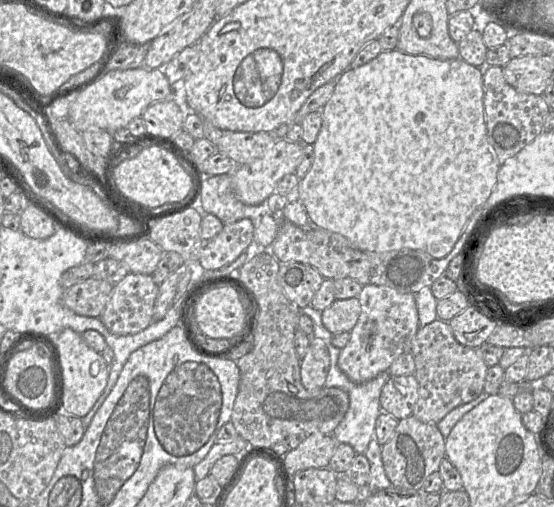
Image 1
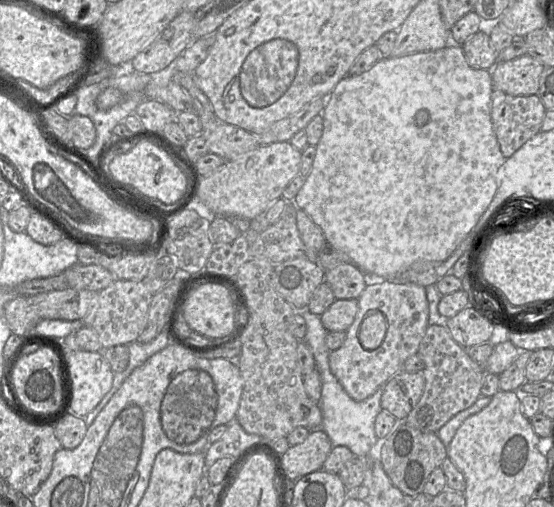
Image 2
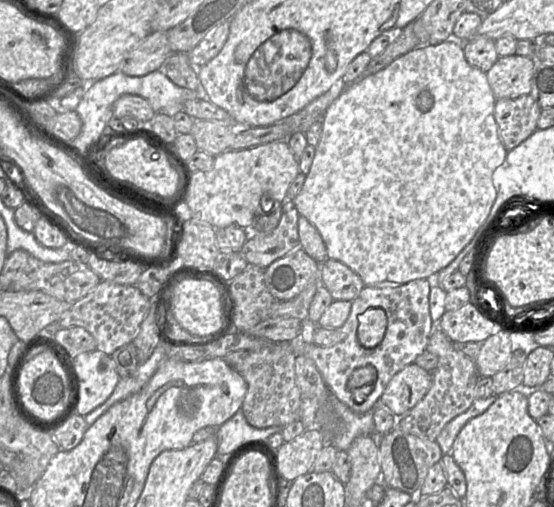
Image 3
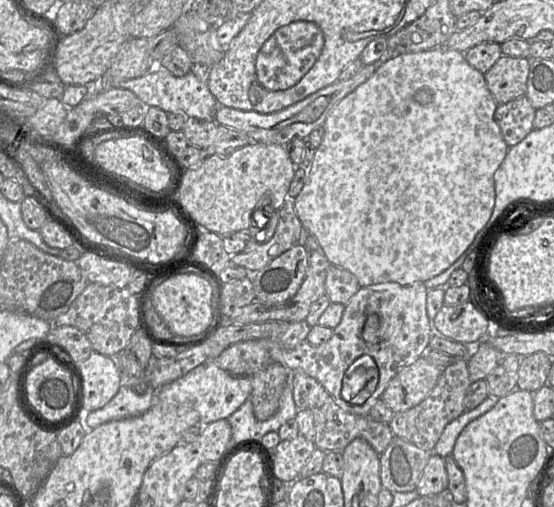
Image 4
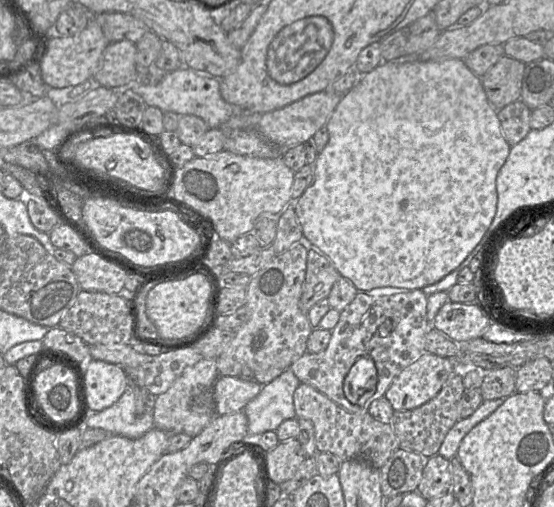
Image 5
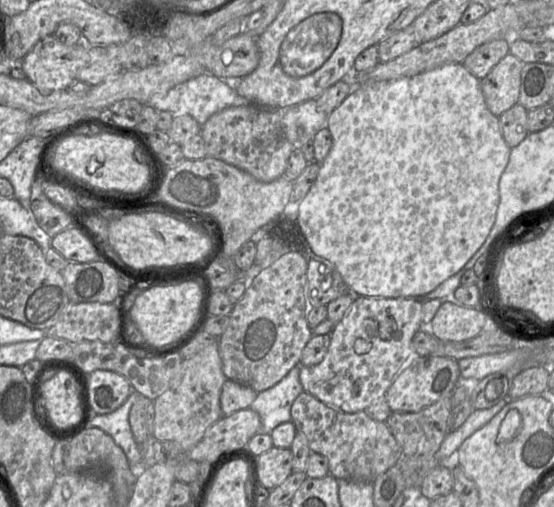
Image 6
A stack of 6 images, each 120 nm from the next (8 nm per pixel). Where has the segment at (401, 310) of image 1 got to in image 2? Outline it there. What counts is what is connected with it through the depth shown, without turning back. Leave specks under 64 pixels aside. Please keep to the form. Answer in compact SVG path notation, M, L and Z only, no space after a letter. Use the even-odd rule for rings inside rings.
M374 280L358 298L358 312L346 331L344 343L329 354L329 366L346 393L356 401L370 397L390 378L402 371L404 362L418 352L428 327L429 306L423 286L393 280ZM369 310L381 311L387 320L387 332L382 344L374 350L362 347L358 339L360 325Z

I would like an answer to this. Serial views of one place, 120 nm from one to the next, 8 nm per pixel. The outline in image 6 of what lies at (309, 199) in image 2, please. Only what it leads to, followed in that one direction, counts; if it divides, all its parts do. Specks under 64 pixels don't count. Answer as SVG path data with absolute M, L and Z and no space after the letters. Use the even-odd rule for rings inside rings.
M449 63L413 77L362 82L354 86L342 103L327 115L327 122L332 136L331 149L320 164L315 182L299 203L295 217L311 251L334 264L355 296L418 297L431 292L457 273L480 249L496 219L500 201L499 181L509 161L511 148L502 136L499 117L493 115L485 104L481 81L462 63Z

